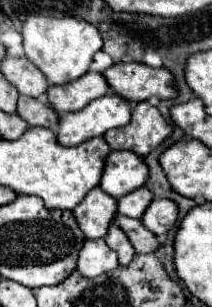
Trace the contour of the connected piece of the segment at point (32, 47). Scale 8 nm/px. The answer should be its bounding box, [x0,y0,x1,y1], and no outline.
[23,16,103,84]

